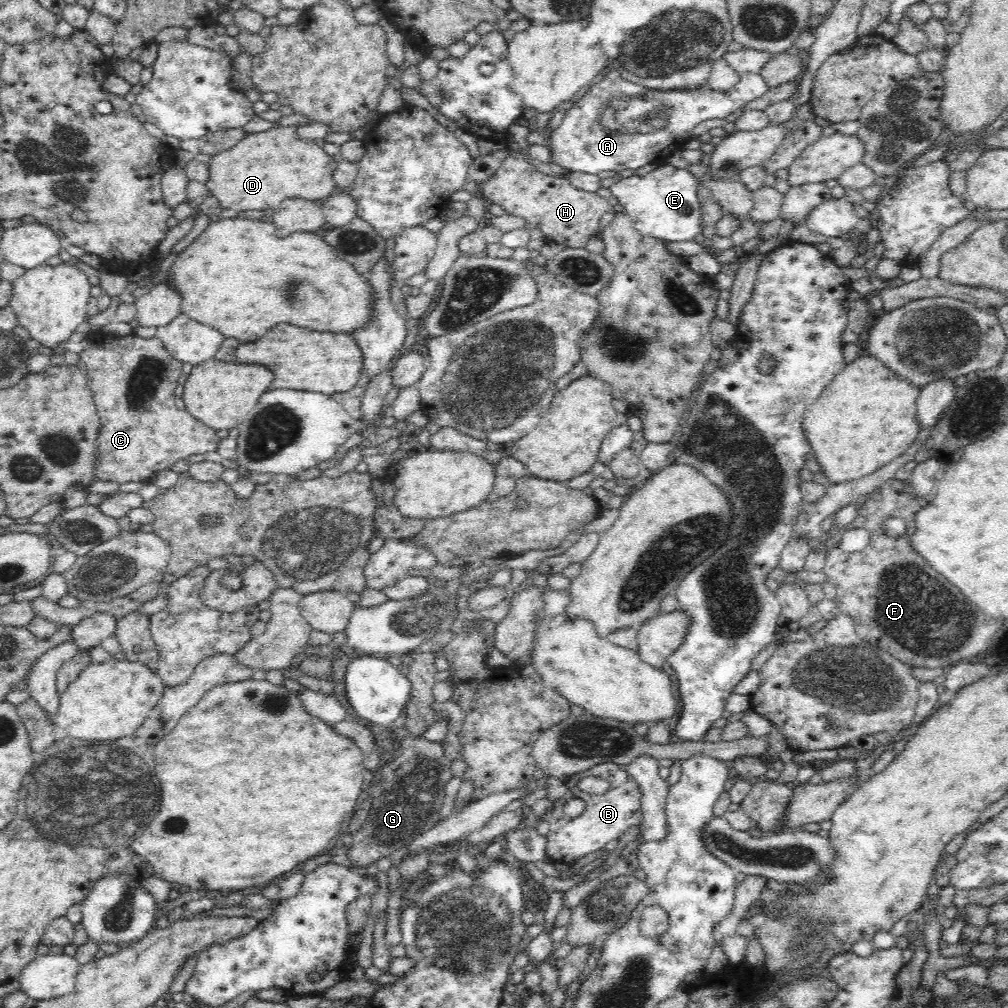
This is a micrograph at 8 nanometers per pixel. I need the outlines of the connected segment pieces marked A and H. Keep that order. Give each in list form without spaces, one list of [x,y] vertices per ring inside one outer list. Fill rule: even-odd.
[[[742,48],[726,51],[725,61],[740,74],[738,84],[727,91],[706,87],[680,91],[657,91],[622,78],[610,70],[604,80],[590,87],[585,95],[565,112],[558,128],[548,131],[552,162],[569,172],[600,174],[610,170],[633,173],[650,163],[666,162],[676,150],[691,144],[694,127],[704,120],[726,118],[738,108],[764,96],[769,86],[760,70],[776,53]]]
[[[508,150],[508,156],[502,161],[498,170],[483,184],[479,195],[485,203],[502,206],[505,213],[526,220],[525,230],[538,229],[548,242],[554,241],[567,248],[585,248],[590,237],[599,234],[600,220],[604,214],[617,208],[614,201],[606,200],[596,192],[586,192],[572,186],[567,176],[556,177],[539,172],[524,155],[514,150]]]

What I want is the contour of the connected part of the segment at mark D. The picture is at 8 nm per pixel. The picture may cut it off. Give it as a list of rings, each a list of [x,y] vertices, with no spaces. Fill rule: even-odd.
[[[278,126],[266,131],[239,135],[235,145],[215,154],[209,161],[209,179],[205,182],[209,194],[218,199],[224,209],[276,211],[287,199],[321,202],[334,194],[332,175],[337,163],[319,142],[308,142],[296,136],[297,126]]]

